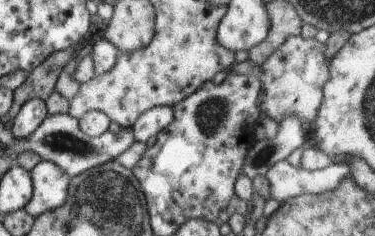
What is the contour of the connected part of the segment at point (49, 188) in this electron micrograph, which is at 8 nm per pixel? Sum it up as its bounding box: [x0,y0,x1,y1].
[24,160,72,218]

